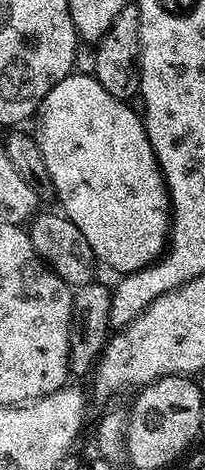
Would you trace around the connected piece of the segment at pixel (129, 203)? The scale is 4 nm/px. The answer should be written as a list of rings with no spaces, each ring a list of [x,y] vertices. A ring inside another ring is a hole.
[[[70,74],[65,80],[58,82],[50,90],[50,94],[46,94],[46,98],[40,103],[38,113],[40,132],[38,131],[38,139],[42,150],[42,158],[46,162],[46,170],[50,170],[50,178],[56,191],[56,200],[58,204],[64,207],[62,209],[63,215],[75,226],[78,226],[78,230],[82,232],[86,242],[90,242],[90,249],[92,249],[97,261],[101,265],[109,264],[116,271],[116,274],[137,272],[155,264],[164,255],[164,250],[170,243],[170,205],[168,202],[168,188],[164,184],[164,175],[160,173],[156,155],[148,141],[141,113],[137,109],[135,112],[132,106],[129,106],[125,101],[106,94],[106,90],[102,90],[102,86],[96,81],[95,76],[91,74],[85,74],[85,76],[76,75]]]

